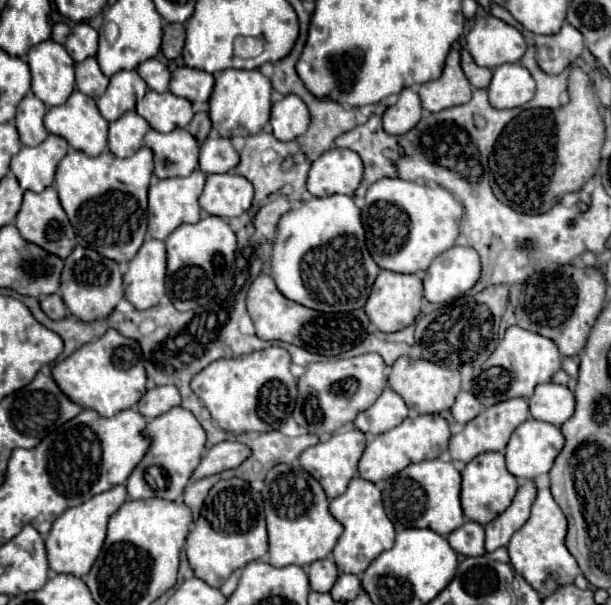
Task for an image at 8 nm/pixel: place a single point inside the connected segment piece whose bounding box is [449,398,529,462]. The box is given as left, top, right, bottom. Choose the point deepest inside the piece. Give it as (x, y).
(489, 432)

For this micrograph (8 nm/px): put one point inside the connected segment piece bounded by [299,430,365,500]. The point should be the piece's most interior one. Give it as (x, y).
(333, 463)

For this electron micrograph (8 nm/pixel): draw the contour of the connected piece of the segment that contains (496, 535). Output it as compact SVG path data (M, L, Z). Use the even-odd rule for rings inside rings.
M527 480L523 486L519 486L511 506L485 526L485 550L487 552L493 552L509 544L511 536L527 522L533 500L535 500L535 484Z

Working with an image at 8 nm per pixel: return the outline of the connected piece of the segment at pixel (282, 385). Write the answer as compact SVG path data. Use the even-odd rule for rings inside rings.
M269 346L243 358L211 362L191 380L191 390L203 400L211 418L225 432L269 432L277 430L295 408L297 380L289 366L289 352L279 346Z

